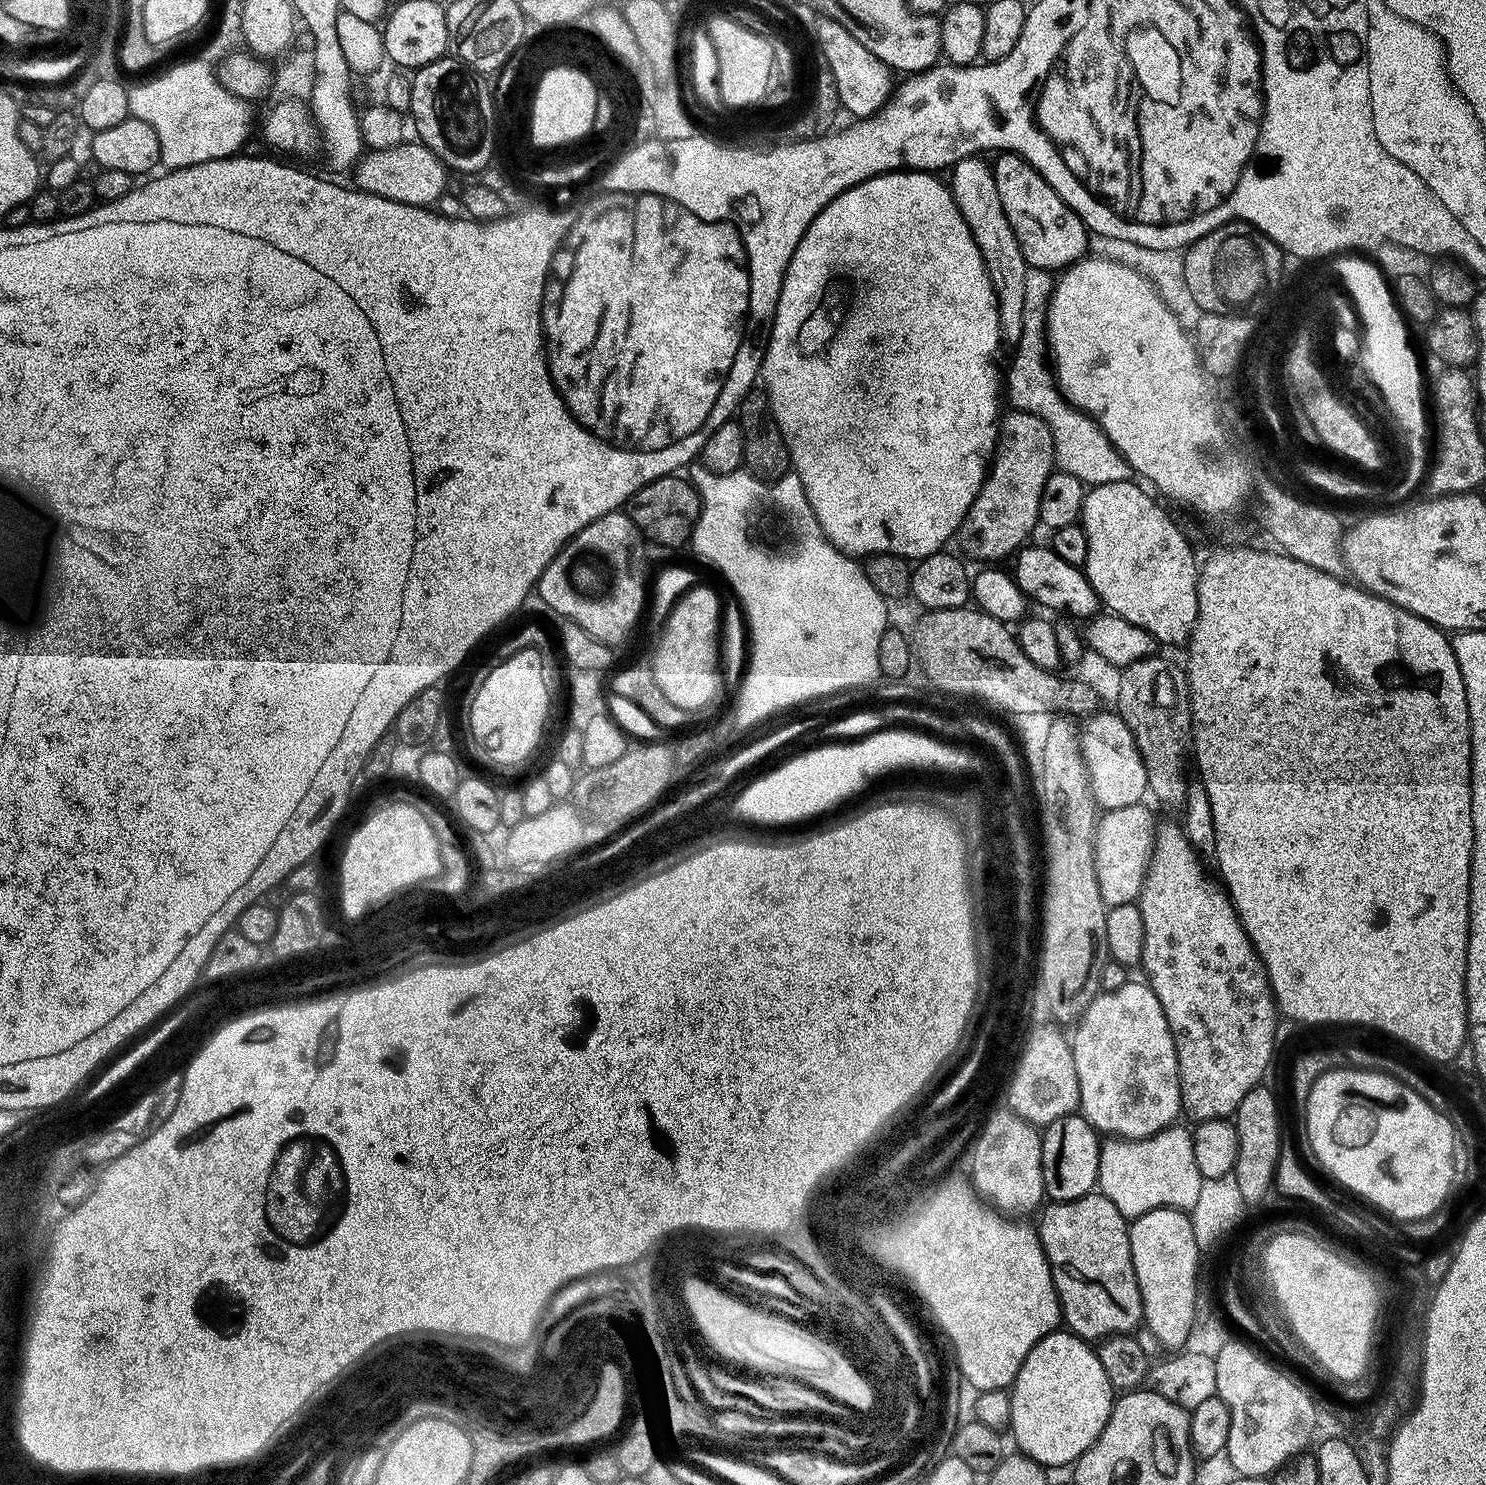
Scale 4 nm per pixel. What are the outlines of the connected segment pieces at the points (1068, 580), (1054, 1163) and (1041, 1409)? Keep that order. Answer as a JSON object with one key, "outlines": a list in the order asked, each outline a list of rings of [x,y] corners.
{"outlines":[[[[1025,546],[1014,556],[1016,585],[1024,591],[1025,597],[1029,601],[1037,600],[1042,607],[1049,608],[1052,612],[1065,612],[1068,616],[1077,616],[1082,622],[1092,620],[1101,611],[1102,605],[1096,597],[1094,586],[1090,586],[1087,576],[1084,575],[1083,568],[1070,566],[1070,562],[1058,558],[1051,546],[1032,547]]],[[[1083,1114],[1063,1116],[1043,1129],[1042,1182],[1044,1195],[1049,1201],[1082,1198],[1098,1184],[1101,1137]]],[[[1057,1330],[1050,1333],[1046,1338],[1042,1338],[1030,1350],[1030,1354],[1026,1354],[1026,1358],[1022,1362],[1022,1366],[1018,1370],[1015,1382],[1010,1385],[1010,1433],[1016,1439],[1016,1444],[1021,1453],[1030,1457],[1034,1462],[1043,1464],[1045,1469],[1060,1468],[1063,1464],[1068,1466],[1075,1465],[1076,1459],[1079,1458],[1098,1438],[1098,1434],[1102,1434],[1102,1430],[1108,1421],[1108,1415],[1114,1403],[1114,1390],[1110,1386],[1110,1378],[1106,1378],[1106,1370],[1102,1370],[1102,1362],[1097,1358],[1093,1345],[1089,1341],[1081,1340],[1079,1336],[1073,1336],[1067,1330]]]]}

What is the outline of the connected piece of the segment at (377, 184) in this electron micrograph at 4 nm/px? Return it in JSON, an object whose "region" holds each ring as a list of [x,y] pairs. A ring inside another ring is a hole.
{"region":[[[405,142],[386,150],[365,151],[354,165],[355,172],[354,184],[359,191],[419,208],[432,206],[443,194],[450,176],[444,161],[432,153],[425,144],[419,142]]]}

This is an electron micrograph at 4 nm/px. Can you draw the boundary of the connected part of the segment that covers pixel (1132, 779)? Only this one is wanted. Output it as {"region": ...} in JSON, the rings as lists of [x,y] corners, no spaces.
{"region":[[[1097,711],[1083,721],[1079,729],[1079,755],[1084,761],[1091,794],[1100,810],[1134,806],[1149,791],[1143,759],[1126,722],[1115,711]]]}

